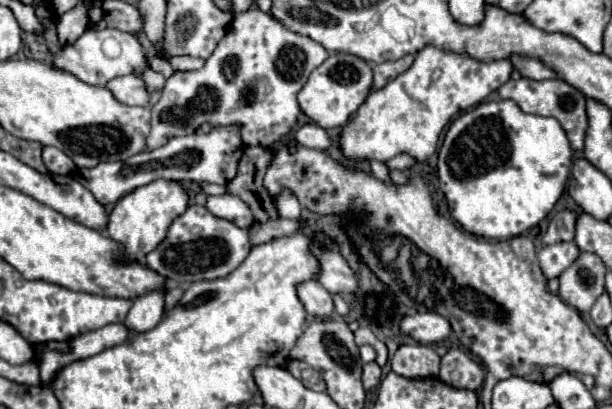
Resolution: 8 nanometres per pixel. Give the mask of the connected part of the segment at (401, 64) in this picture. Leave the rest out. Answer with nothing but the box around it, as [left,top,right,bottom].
[374,54,414,90]

